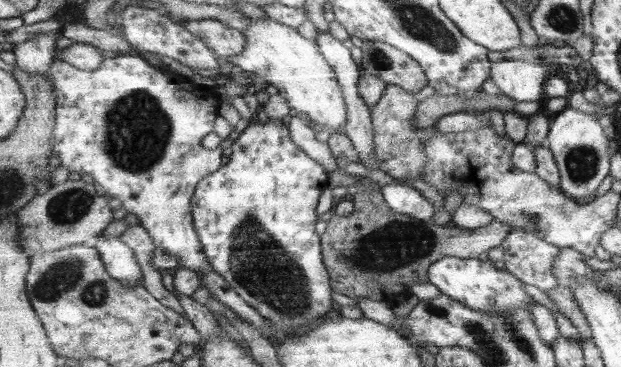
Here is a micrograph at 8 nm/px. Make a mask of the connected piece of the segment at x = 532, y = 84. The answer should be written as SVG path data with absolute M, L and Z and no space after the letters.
M510 59L491 64L491 79L501 93L514 102L542 104L546 100L544 88L547 77L546 64Z

